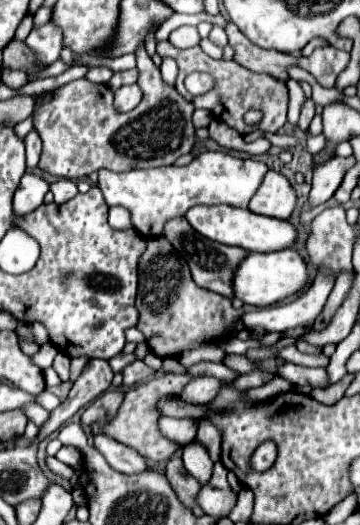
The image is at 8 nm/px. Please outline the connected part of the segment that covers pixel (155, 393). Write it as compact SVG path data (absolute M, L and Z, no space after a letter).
M168 374L168 376L156 376L156 378L146 380L144 384L136 386L130 392L126 392L122 406L118 408L116 416L108 424L104 424L104 426L92 424L92 434L94 436L106 434L106 436L110 436L110 438L114 438L114 440L118 440L118 442L122 442L122 444L138 450L150 462L166 462L174 454L174 450L178 448L178 444L174 444L172 440L168 440L168 438L164 438L160 434L160 430L156 426L158 414L154 412L154 404L164 394L180 394L180 390L186 386L188 380L190 380L188 374Z

